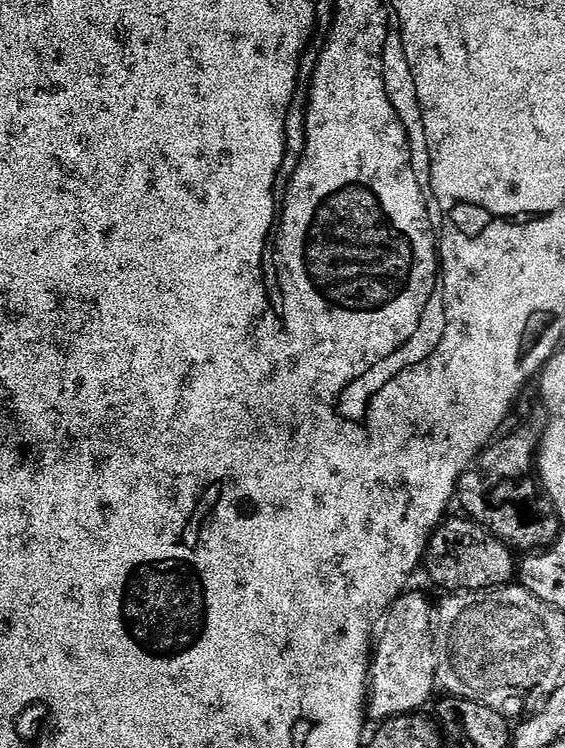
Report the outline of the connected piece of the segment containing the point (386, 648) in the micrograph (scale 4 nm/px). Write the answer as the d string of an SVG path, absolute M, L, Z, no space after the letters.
M405 591L404 595L399 596L392 603L392 607L383 613L382 627L374 640L366 704L370 709L371 719L373 716L376 722L419 713L427 706L432 691L437 691L438 688L435 667L429 663L429 653L432 652L434 604L422 593L412 591Z

